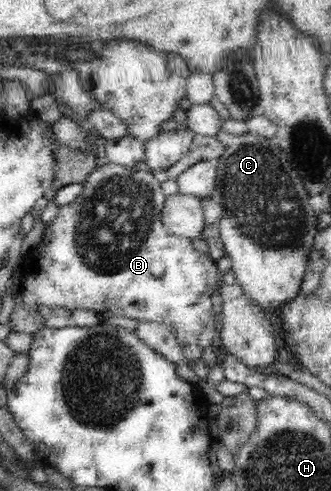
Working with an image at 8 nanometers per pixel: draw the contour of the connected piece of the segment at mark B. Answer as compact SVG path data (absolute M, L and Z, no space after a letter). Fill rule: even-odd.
M107 158L105 165L98 169L93 169L83 182L83 188L81 194L75 197L73 202L68 205L58 206L57 216L45 227L44 234L41 241L34 248L32 255L35 256L35 260L32 268L23 275L23 300L27 306L49 306L49 308L55 308L55 306L65 306L69 310L103 310L109 306L109 311L106 313L115 316L125 316L125 318L134 319L138 322L153 322L163 324L175 333L178 338L179 345L184 349L182 357L189 361L190 366L193 368L193 364L196 360L200 360L204 349L213 345L213 340L217 336L217 328L215 328L215 316L213 309L213 292L218 292L217 287L217 263L206 254L200 253L191 240L179 238L175 235L171 235L167 231L167 227L163 225L161 221L161 212L166 200L166 193L162 189L163 180L161 177L151 173L151 171L131 170L129 167L117 165L111 162Z

